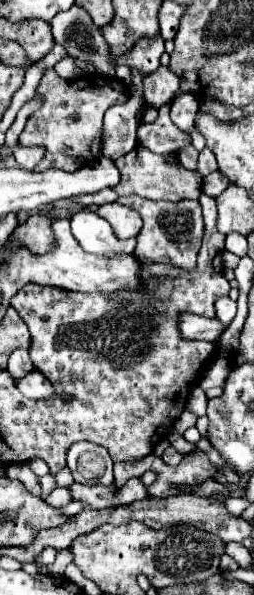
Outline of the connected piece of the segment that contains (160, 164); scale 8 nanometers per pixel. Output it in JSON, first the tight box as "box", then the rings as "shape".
{"box":[115,144,203,202],"shape":[[[137,144],[131,152],[117,158],[115,164],[121,170],[121,184],[115,188],[119,197],[138,195],[141,198],[151,200],[179,202],[179,200],[185,200],[185,198],[197,200],[201,196],[201,182],[203,182],[201,174],[183,168],[179,164],[177,154],[167,154],[167,160],[165,160],[164,155],[153,154],[150,150]]]}

